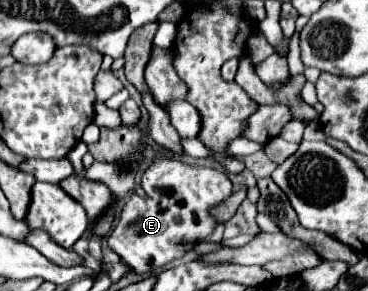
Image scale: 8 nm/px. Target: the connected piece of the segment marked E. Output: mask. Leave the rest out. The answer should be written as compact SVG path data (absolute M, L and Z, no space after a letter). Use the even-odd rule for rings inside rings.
M166 155L152 159L140 185L146 195L134 193L126 201L112 233L106 237L108 247L128 267L132 267L132 273L138 275L180 259L194 249L194 245L208 237L218 225L218 219L210 213L210 209L218 207L232 195L232 181L224 171L188 165Z

